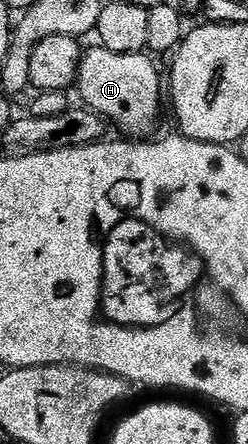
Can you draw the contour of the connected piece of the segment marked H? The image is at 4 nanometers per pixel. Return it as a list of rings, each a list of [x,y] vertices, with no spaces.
[[[94,45],[90,51],[88,48],[81,57],[75,84],[76,90],[81,90],[80,102],[112,126],[114,123],[125,137],[152,136],[149,134],[156,129],[161,115],[163,75],[148,57],[145,53],[115,53],[100,45]]]

